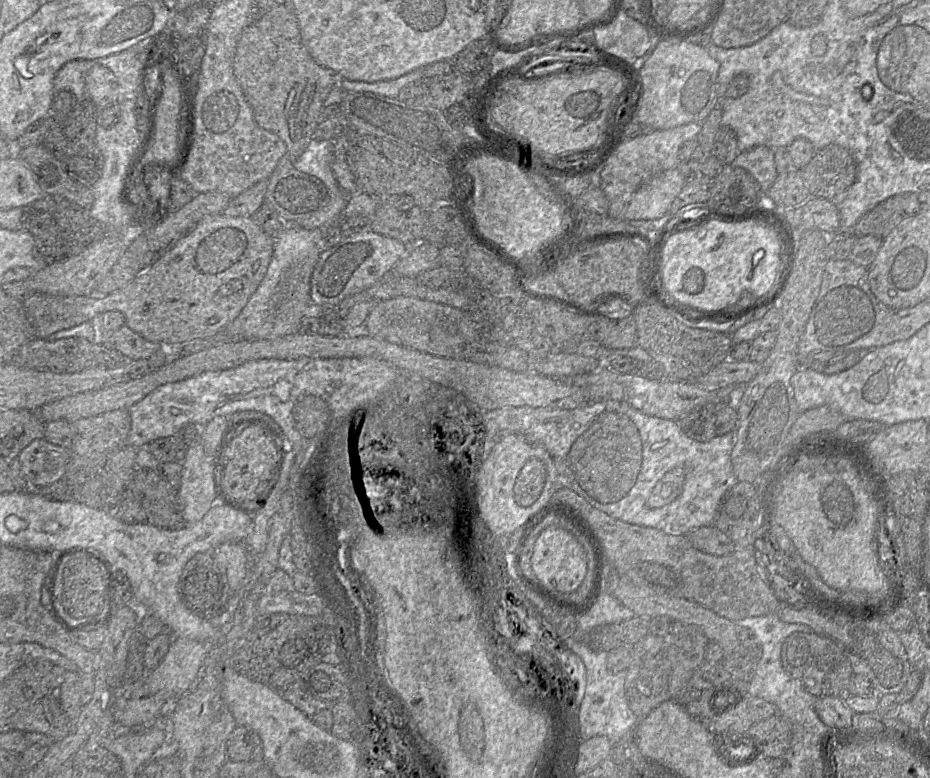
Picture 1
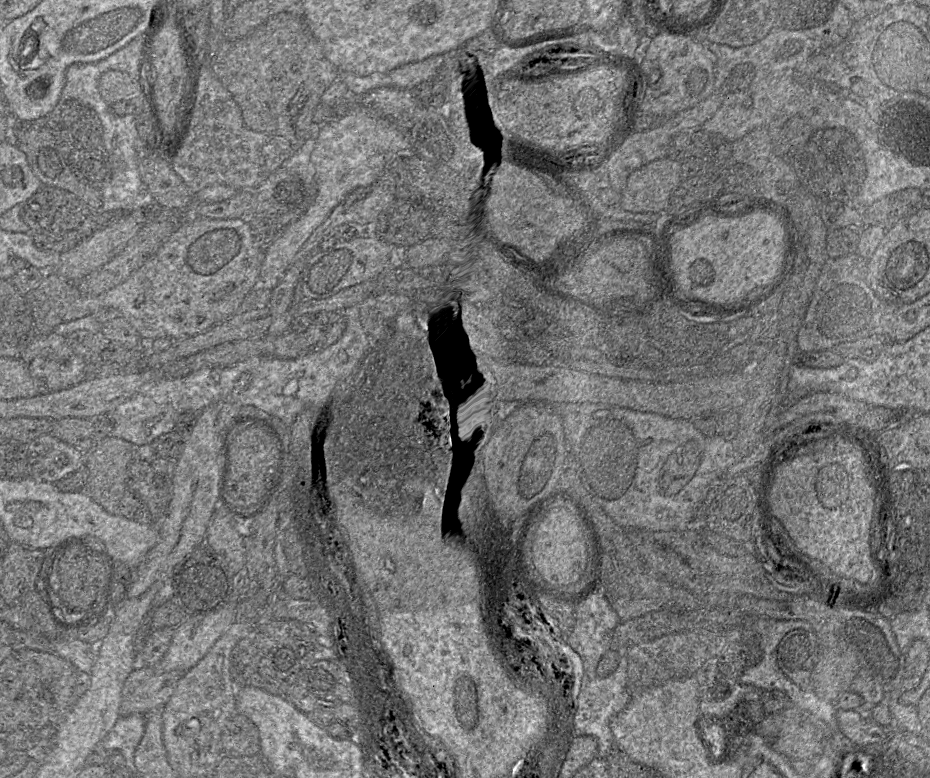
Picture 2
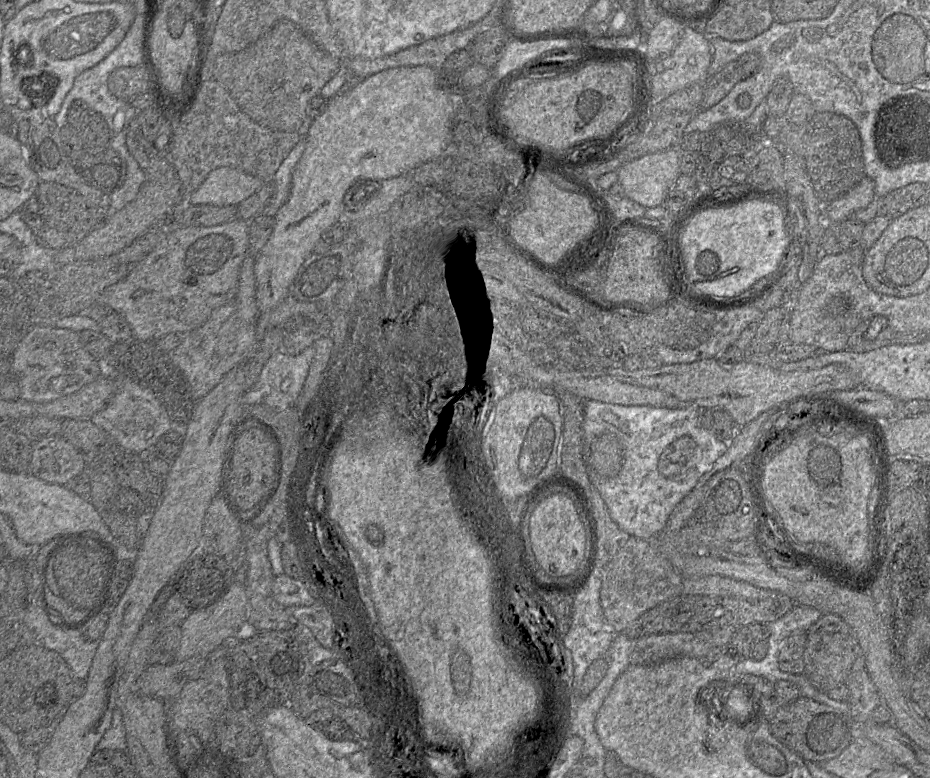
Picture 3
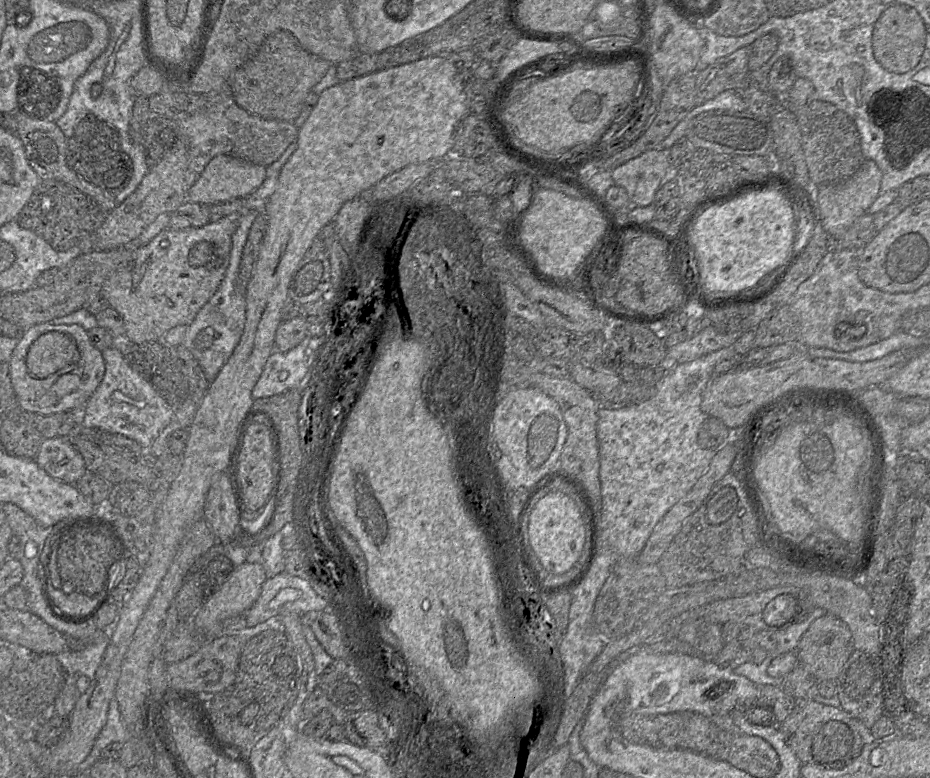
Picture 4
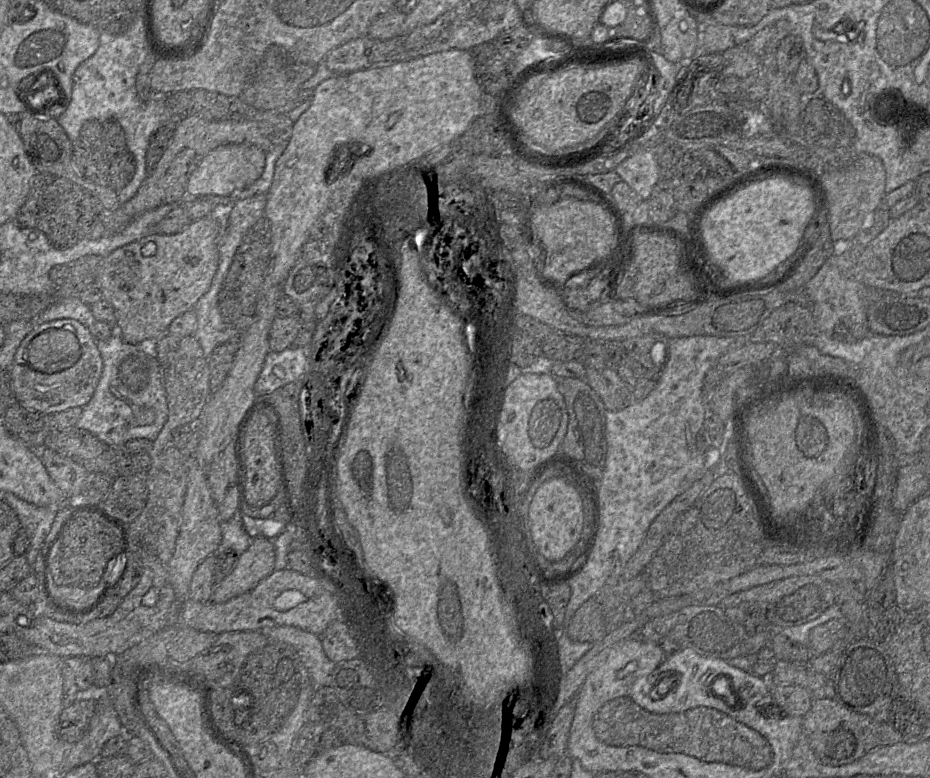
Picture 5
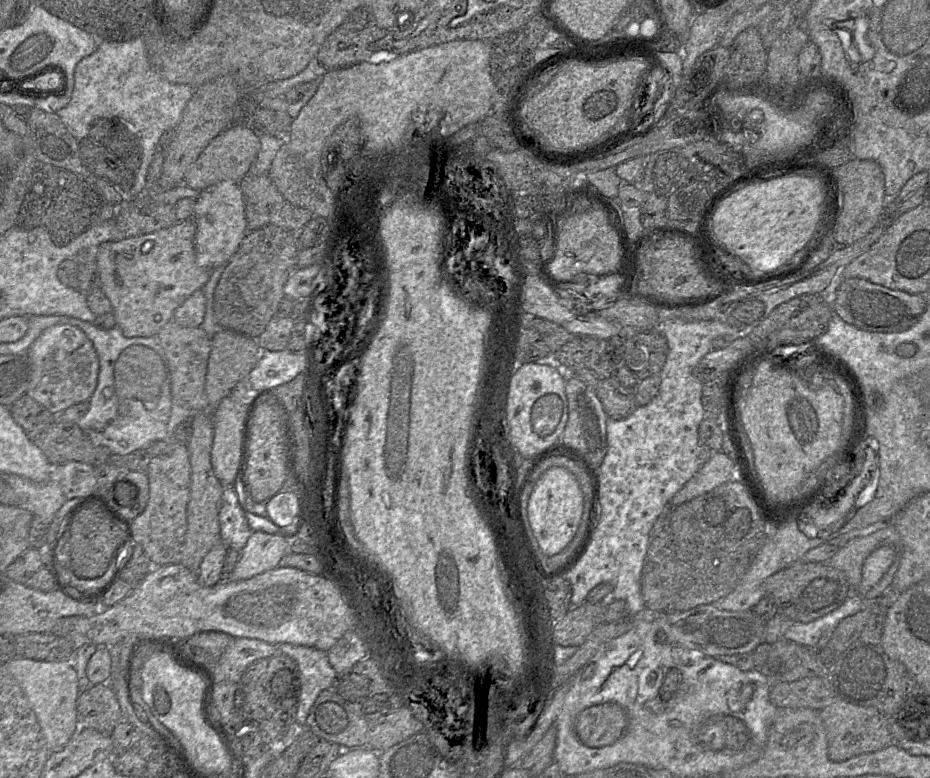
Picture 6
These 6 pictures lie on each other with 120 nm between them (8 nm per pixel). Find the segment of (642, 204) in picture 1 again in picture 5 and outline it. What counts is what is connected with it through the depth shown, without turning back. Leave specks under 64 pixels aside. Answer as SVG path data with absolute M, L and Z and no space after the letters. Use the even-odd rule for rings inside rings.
M651 148L638 149L621 162L615 171L641 200L649 199L654 186L660 180L659 165Z

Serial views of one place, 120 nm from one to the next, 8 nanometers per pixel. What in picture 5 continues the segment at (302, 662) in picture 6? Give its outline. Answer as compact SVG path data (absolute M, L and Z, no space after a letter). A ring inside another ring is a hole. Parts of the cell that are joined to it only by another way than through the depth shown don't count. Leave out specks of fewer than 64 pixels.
M279 626L276 628L272 628L270 630L264 630L264 631L246 631L246 632L264 632L269 639L269 642L283 642L292 645L299 653L299 656L301 657L302 662L304 663L304 666L306 667L307 672L309 673L309 678L312 682L312 686L314 689L314 693L316 690L318 690L320 687L324 685L331 685L331 673L334 669L335 663L332 662L325 654L321 637L320 635L316 635L314 633L302 630L295 626Z

